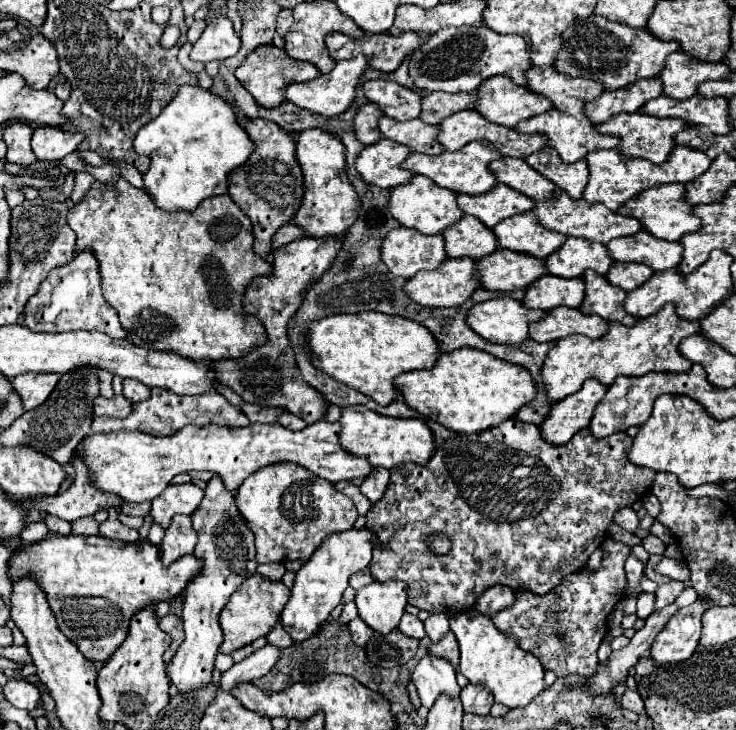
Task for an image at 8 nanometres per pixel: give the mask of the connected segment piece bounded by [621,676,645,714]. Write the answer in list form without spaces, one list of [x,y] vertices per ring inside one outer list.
[[[627,676],[627,682],[625,684],[627,684],[627,688],[625,688],[623,696],[621,696],[621,706],[627,708],[627,710],[633,710],[637,714],[645,712],[645,704],[643,704],[639,692],[637,692],[637,684],[635,684],[633,676]]]

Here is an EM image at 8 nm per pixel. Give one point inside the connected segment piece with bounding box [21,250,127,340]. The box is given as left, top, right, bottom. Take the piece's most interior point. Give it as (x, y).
(70, 299)

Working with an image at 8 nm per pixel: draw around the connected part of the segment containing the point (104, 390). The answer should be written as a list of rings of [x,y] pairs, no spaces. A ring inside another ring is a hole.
[[[100,370],[98,373],[99,392],[100,396],[107,399],[112,398],[115,393],[112,389],[113,374],[106,370]]]

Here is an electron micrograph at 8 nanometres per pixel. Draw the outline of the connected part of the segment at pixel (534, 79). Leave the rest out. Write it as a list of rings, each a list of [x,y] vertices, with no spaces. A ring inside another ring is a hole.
[[[531,66],[525,76],[527,76],[525,88],[529,88],[539,96],[549,98],[557,110],[565,108],[565,102],[569,98],[579,98],[583,102],[589,102],[603,92],[603,86],[599,82],[559,74],[553,70],[553,66],[551,68]]]

